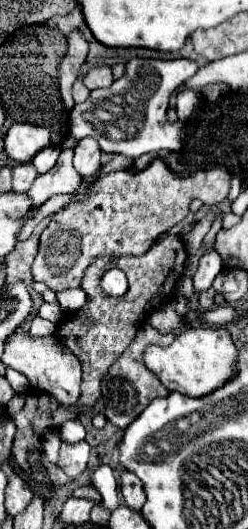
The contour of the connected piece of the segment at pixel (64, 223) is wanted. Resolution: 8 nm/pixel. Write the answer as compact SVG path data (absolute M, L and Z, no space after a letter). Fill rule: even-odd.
M160 159L152 161L142 171L122 169L102 175L92 183L84 199L66 205L44 229L32 265L34 281L46 283L54 293L78 289L92 259L118 259L124 255L146 253L160 233L170 231L176 223L188 217L188 205L192 199L200 199L204 205L222 203L228 197L230 179L232 177L224 167L180 177Z

